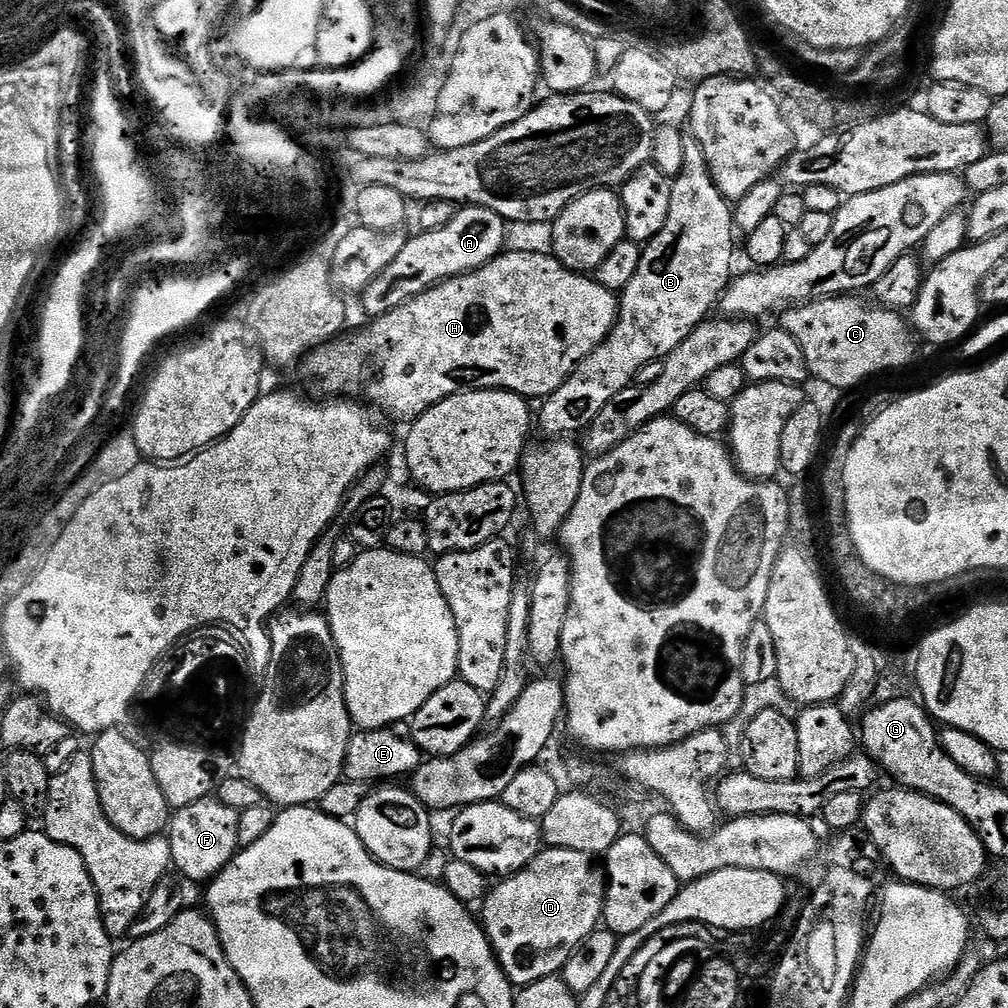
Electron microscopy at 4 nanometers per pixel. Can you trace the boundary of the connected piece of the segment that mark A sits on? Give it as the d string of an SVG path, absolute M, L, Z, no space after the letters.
M464 206L457 211L454 218L450 218L450 222L446 222L446 226L438 230L420 232L413 240L412 237L405 239L398 258L394 258L394 262L390 262L390 266L386 266L386 270L382 270L382 274L378 274L378 278L374 278L372 285L362 293L364 308L369 312L369 317L385 316L390 310L410 302L426 289L433 288L435 284L441 284L443 280L452 280L455 276L464 276L467 272L486 266L495 256L505 251L504 228L506 228L506 221L498 214L494 214L494 210Z

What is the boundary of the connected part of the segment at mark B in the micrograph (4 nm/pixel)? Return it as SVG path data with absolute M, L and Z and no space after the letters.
M691 134L685 135L684 138L684 161L682 162L682 170L678 170L676 176L671 177L672 189L670 190L670 214L666 214L666 226L662 226L662 230L658 230L658 234L647 244L643 245L640 261L638 262L638 271L634 274L634 278L630 278L630 282L624 291L619 293L618 307L616 309L616 325L610 330L610 334L605 340L585 358L582 363L575 368L570 374L570 378L566 378L566 382L562 382L562 386L558 386L558 390L554 390L554 394L550 394L543 401L544 404L538 408L538 428L545 432L548 438L568 438L576 432L583 433L584 429L590 426L590 422L594 422L594 418L598 418L598 414L602 411L602 406L606 406L606 402L610 402L610 398L614 398L614 394L618 394L622 390L633 387L638 370L642 370L642 366L646 366L655 360L663 362L666 357L675 350L676 347L682 346L682 342L686 342L686 338L690 338L690 334L697 328L703 320L709 319L711 308L715 309L720 303L720 297L727 290L730 281L733 279L732 272L732 247L735 246L736 240L732 237L734 233L734 208L718 190L718 186L714 182L714 178L710 174L706 166L706 160L702 154L701 147Z

